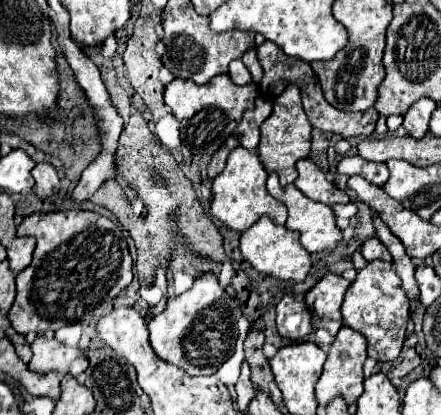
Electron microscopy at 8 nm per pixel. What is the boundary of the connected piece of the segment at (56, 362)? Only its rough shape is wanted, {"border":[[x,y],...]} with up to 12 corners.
{"border":[[39,335],[29,369],[77,377],[89,363],[79,347]]}

